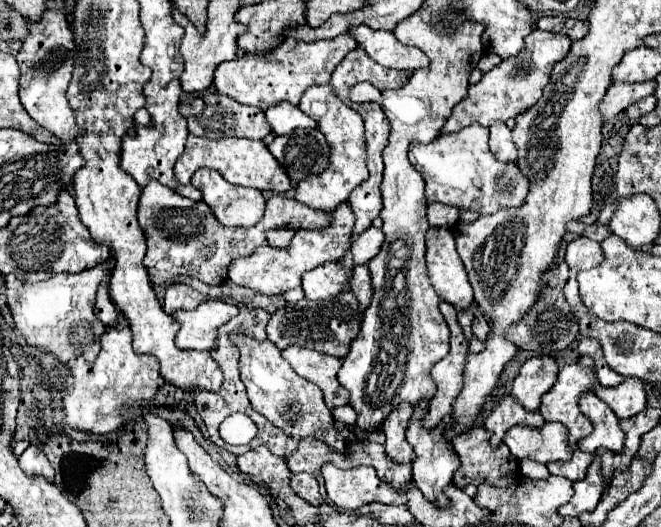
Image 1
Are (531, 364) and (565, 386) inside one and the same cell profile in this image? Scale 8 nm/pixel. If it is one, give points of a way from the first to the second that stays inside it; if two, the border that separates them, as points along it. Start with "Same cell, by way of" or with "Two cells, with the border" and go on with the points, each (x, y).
Two cells, with the border (539, 410), (542, 396), (552, 389), (552, 386), (554, 386), (554, 384), (556, 383), (558, 372), (560, 369)

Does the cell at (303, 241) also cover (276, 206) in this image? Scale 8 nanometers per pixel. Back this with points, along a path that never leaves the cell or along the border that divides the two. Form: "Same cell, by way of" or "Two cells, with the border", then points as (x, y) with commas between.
Two cells, with the border (297, 231), (299, 229), (319, 230), (321, 228), (325, 228), (326, 226), (328, 226), (329, 221), (331, 220), (331, 213)

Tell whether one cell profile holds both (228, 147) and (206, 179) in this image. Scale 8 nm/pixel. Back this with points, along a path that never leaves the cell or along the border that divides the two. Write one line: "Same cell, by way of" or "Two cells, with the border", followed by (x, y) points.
Two cells, with the border (190, 183), (192, 176), (200, 168), (206, 167), (217, 170), (230, 184), (255, 188), (263, 192)

